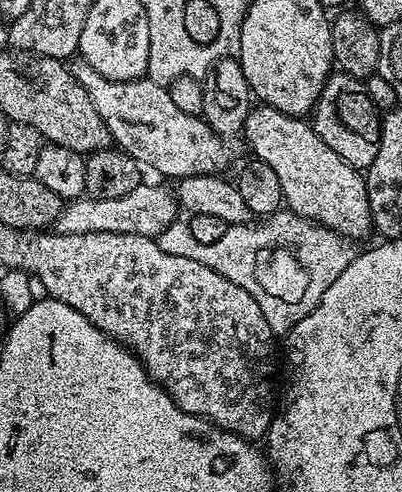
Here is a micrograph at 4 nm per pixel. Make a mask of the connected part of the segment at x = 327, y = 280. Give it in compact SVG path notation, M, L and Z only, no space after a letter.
M289 211L272 213L257 223L227 225L224 236L217 243L196 243L196 239L192 239L189 224L185 220L175 219L168 227L164 227L164 231L158 233L156 240L160 251L167 255L196 259L196 263L204 263L204 267L212 267L212 271L224 275L224 279L244 287L244 291L248 291L248 295L260 303L260 311L264 311L264 319L268 319L268 327L272 327L276 335L289 333L292 327L296 327L296 323L300 323L300 319L304 319L304 315L311 313L320 299L324 299L324 291L332 287L333 281L356 256L355 242L351 238Z

